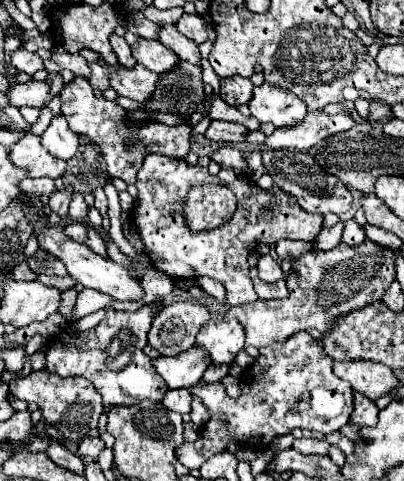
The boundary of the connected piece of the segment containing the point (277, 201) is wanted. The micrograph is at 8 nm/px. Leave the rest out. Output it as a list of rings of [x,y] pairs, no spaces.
[[[147,155],[143,167],[137,175],[135,187],[139,189],[139,197],[135,199],[135,207],[131,213],[133,223],[145,243],[145,253],[153,263],[165,263],[165,267],[157,267],[159,271],[167,273],[175,279],[197,279],[197,277],[211,277],[219,281],[227,291],[229,305],[243,305],[255,303],[259,297],[253,289],[249,277],[249,263],[247,257],[259,241],[277,243],[279,239],[291,241],[315,241],[321,227],[323,215],[307,213],[291,199],[283,195],[283,191],[273,189],[265,193],[257,187],[255,181],[247,177],[237,177],[235,183],[227,185],[237,195],[237,211],[235,215],[217,229],[211,231],[191,231],[187,227],[187,219],[181,213],[181,207],[187,199],[187,193],[205,183],[217,183],[215,177],[209,175],[207,169],[195,165],[189,167],[179,159],[167,159],[165,155]]]

